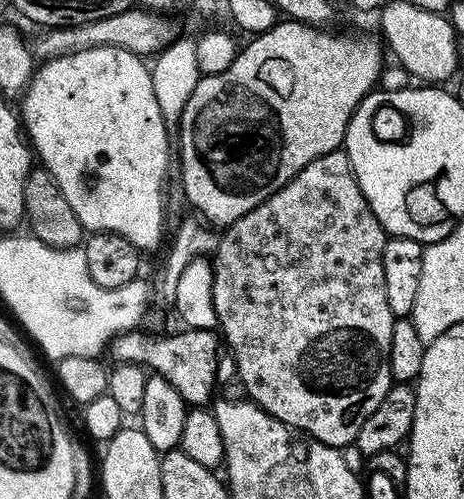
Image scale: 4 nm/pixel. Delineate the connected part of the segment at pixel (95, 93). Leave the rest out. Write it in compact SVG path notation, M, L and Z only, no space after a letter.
M91 45L43 60L35 68L34 77L20 98L20 106L22 105L20 121L24 126L25 136L36 154L37 160L38 157L42 160L39 161L41 168L47 169L54 176L64 199L68 199L72 211L76 211L76 219L80 219L83 230L95 233L115 233L123 236L139 251L154 249L162 241L162 232L166 229L166 176L170 173L170 149L172 153L172 137L161 117L155 92L150 89L150 75L151 66L132 51L124 51L120 47L111 45Z

